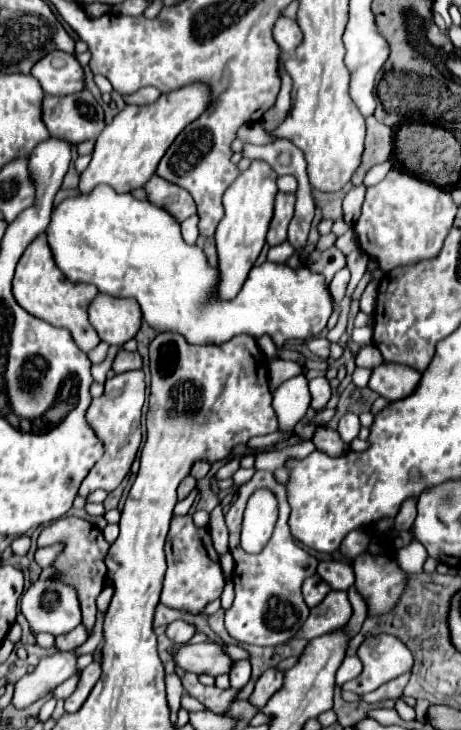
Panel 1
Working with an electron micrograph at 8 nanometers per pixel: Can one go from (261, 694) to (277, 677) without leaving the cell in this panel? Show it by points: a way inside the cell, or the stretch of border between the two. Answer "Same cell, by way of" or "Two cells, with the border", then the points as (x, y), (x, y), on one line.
Same cell, by way of (276, 683)

